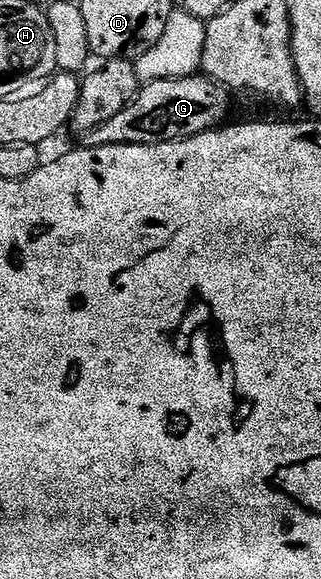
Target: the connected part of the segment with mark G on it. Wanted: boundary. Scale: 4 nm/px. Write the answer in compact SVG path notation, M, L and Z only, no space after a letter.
M209 76L147 82L123 110L112 116L112 120L104 120L104 124L88 131L84 142L88 146L115 146L121 142L147 146L191 138L213 130L229 119L226 117L230 114L230 98L231 91Z

